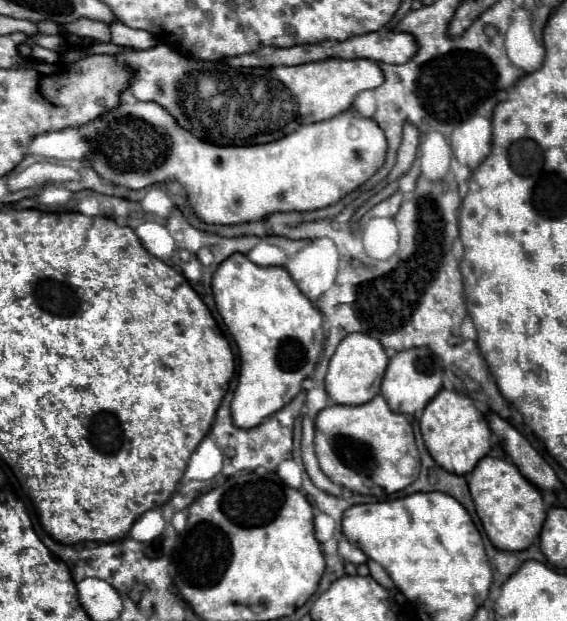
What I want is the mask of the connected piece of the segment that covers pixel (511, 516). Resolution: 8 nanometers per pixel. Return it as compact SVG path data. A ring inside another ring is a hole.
M483 457L471 471L469 491L475 501L477 515L481 517L483 529L497 549L521 551L527 549L539 535L545 521L541 491L531 481L527 481L513 463L495 457Z

